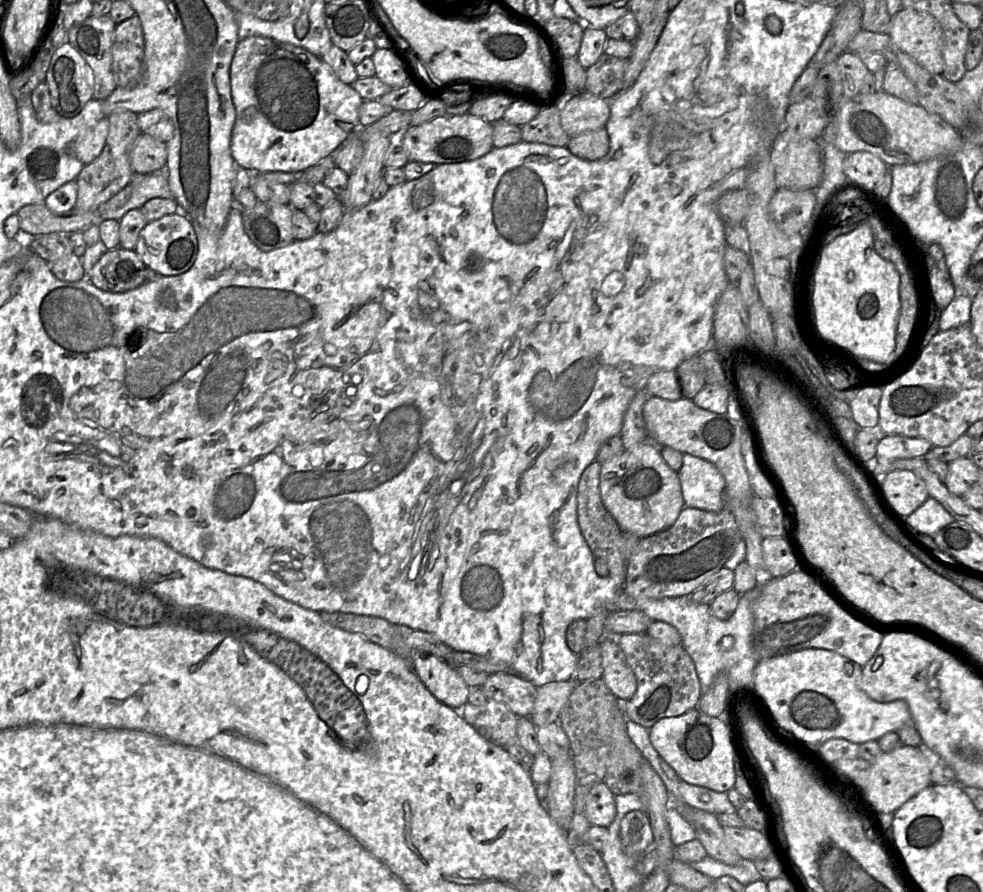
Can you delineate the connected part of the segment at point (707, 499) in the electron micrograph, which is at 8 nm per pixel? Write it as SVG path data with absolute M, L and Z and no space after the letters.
M683 453L678 477L685 506L710 512L718 512L725 507L725 480L711 462Z

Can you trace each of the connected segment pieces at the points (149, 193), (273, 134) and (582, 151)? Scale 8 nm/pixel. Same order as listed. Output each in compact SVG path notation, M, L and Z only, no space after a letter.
M165 169L150 174L134 173L128 184L132 188L130 198L121 207L104 213L101 220L119 221L127 212L140 209L144 203L152 198L173 198Z
M263 36L238 42L230 66L231 97L235 107L231 155L238 168L252 173L300 172L329 156L359 128L362 97L343 83L318 57L308 50Z
M605 127L585 131L572 136L566 147L573 155L580 159L596 161L608 153L610 147L609 136Z

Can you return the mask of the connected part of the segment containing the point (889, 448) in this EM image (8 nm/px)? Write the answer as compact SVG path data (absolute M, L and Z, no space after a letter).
M882 435L876 448L876 457L883 458L923 458L932 444L923 438L903 435Z

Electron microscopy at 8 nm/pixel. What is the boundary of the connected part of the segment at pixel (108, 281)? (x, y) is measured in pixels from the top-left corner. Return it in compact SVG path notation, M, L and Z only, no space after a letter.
M118 247L107 250L86 277L98 289L123 293L146 282L145 268L134 249Z

